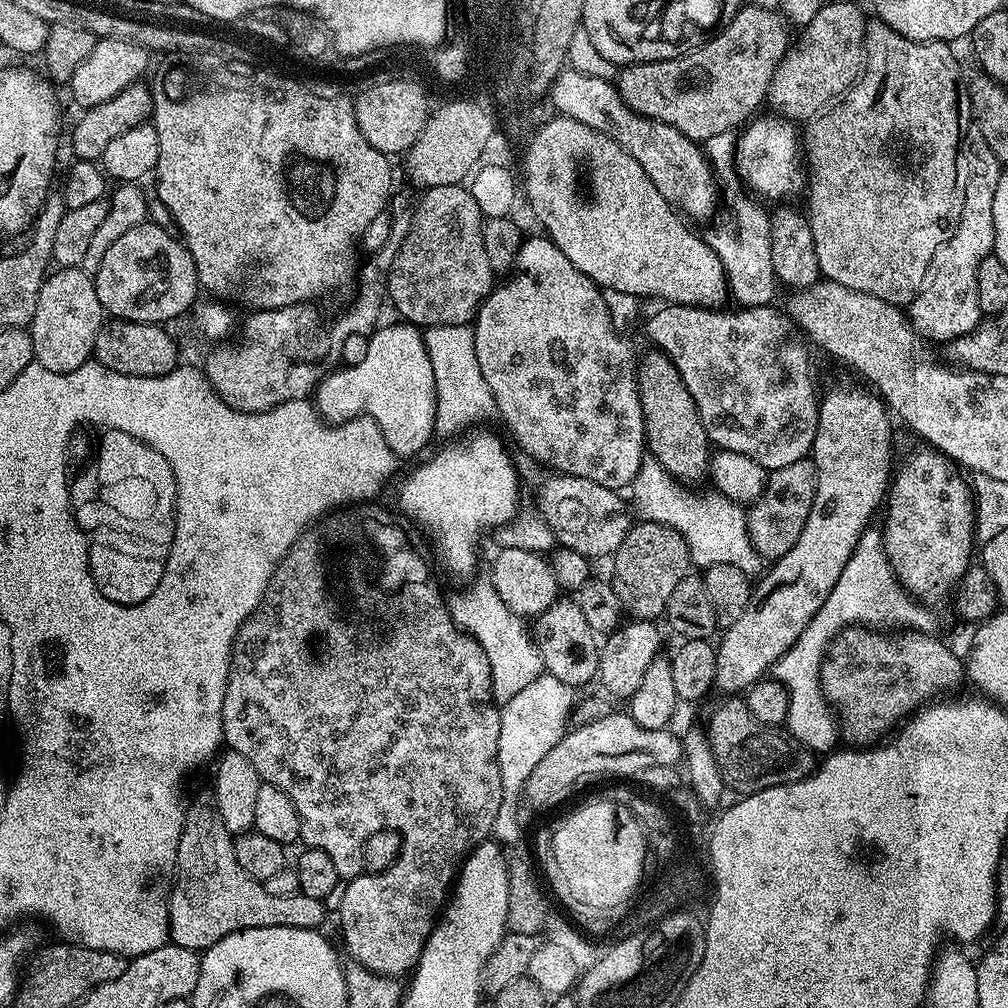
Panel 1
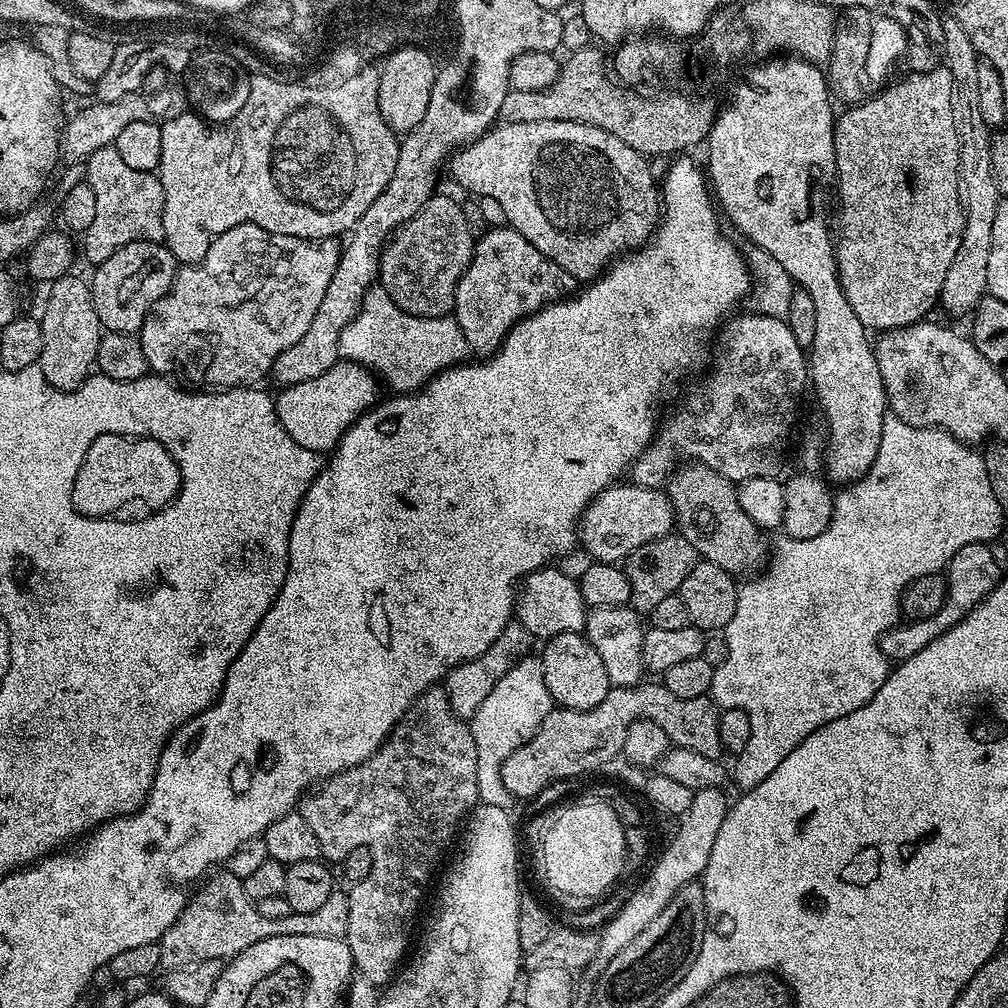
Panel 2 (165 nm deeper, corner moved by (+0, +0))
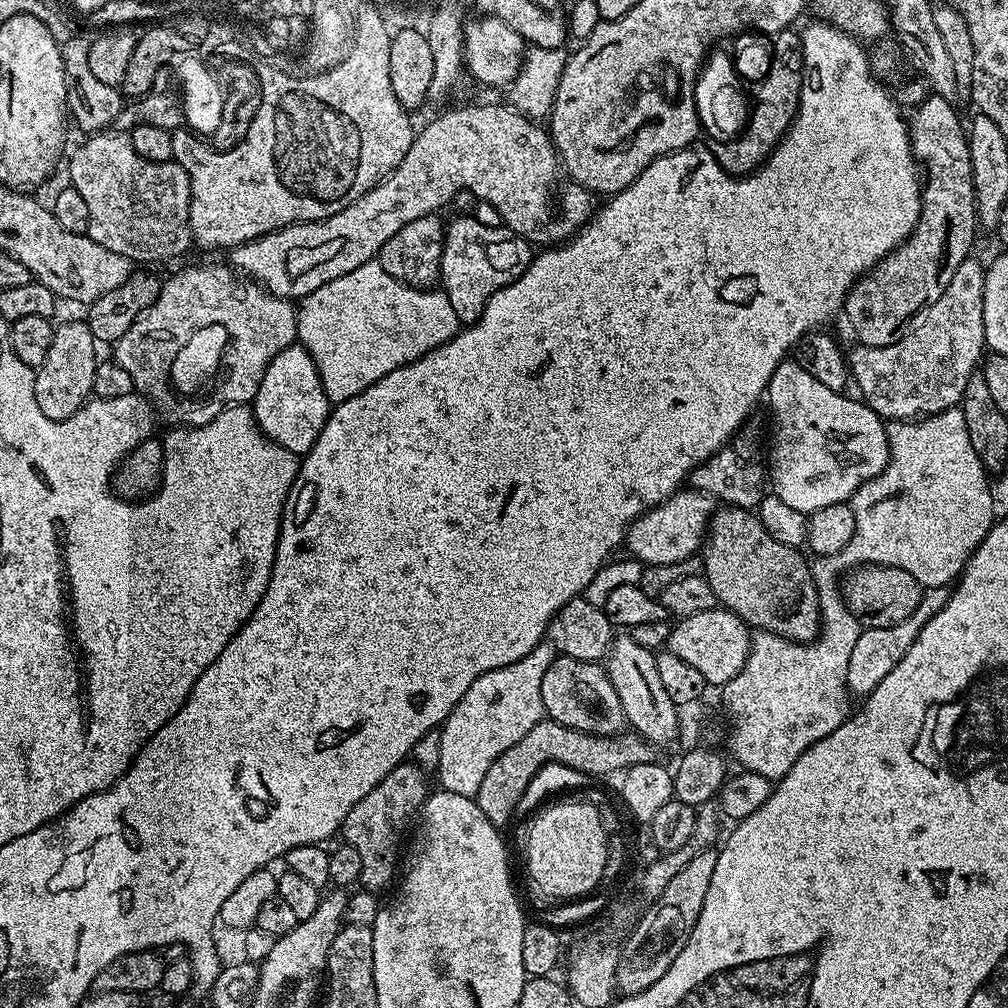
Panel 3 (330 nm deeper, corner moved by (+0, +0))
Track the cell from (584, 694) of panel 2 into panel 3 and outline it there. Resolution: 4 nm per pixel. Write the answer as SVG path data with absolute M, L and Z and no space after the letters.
M557 655L550 670L546 670L546 675L542 677L542 702L547 719L570 730L591 736L615 736L626 728L622 702L618 700L617 691L599 663L591 664L578 658Z

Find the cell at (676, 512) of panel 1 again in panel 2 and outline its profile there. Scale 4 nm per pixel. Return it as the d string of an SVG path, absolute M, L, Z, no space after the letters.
M891 414L885 415L882 422L882 442L878 446L878 454L870 466L868 473L855 484L847 485L837 491L832 505L830 526L822 530L815 538L790 538L777 535L776 541L770 544L770 559L759 574L753 575L749 584L741 583L738 588L738 606L734 610L734 618L722 630L724 636L724 661L714 667L714 682L710 693L711 699L721 709L737 708L744 710L750 720L750 740L740 755L735 757L736 765L730 768L730 776L736 779L740 790L758 786L758 782L766 782L774 770L814 730L818 730L826 722L834 722L834 718L846 718L846 714L854 714L862 706L878 694L880 687L886 682L890 671L890 660L884 656L880 648L880 640L892 628L901 623L900 599L912 581L923 576L935 576L947 569L954 554L970 543L988 544L1001 535L1005 527L1006 514L1002 506L998 506L998 498L994 498L994 486L990 486L990 474L986 474L983 455L975 447L963 444L958 438L941 428L919 428L902 422L902 418Z

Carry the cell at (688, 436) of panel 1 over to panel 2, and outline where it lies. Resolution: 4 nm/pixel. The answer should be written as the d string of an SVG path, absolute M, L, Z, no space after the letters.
M695 462L677 467L666 485L679 535L694 546L700 560L714 562L714 566L722 566L722 570L740 578L743 572L755 573L765 563L770 548L766 540L764 544L765 533L742 511L736 489L737 485L718 470Z

